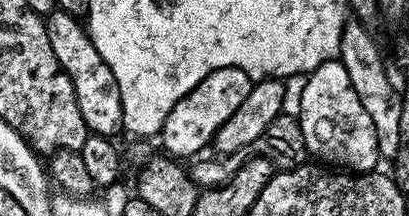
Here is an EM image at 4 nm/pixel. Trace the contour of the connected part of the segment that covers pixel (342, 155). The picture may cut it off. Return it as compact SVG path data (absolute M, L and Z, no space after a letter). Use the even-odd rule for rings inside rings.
M340 60L319 64L308 74L307 89L303 91L303 104L299 121L303 128L305 149L318 163L349 172L373 172L378 169L375 124L367 116L367 108L359 101L351 76Z

